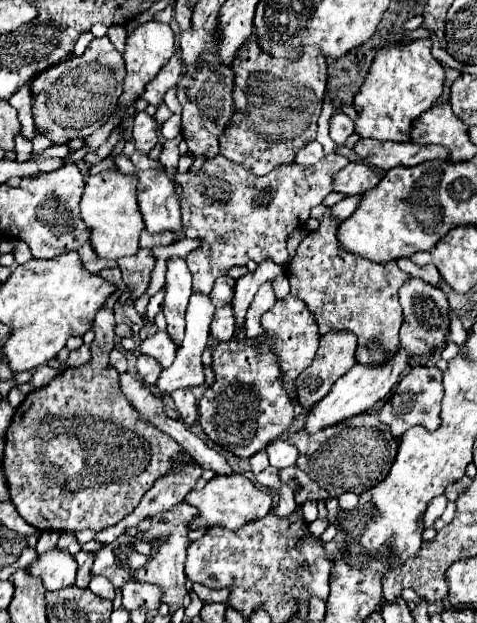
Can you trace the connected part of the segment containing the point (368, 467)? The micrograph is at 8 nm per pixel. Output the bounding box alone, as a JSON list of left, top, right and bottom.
[286,413,398,497]

